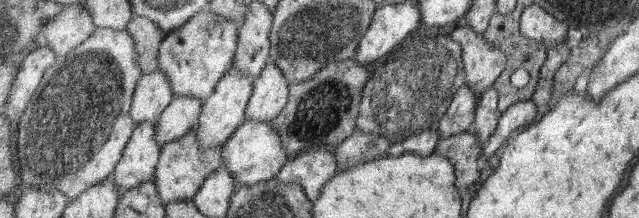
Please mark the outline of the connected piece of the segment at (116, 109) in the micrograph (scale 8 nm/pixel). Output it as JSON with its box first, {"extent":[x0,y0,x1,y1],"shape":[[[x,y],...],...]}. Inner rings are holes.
{"extent":[16,28,144,202],"shape":[[[97,28],[73,53],[59,60],[54,70],[48,73],[47,80],[41,82],[38,92],[28,105],[26,116],[20,120],[22,124],[18,130],[20,140],[16,162],[22,170],[22,187],[60,189],[69,196],[69,202],[72,202],[86,189],[98,186],[99,182],[114,174],[136,129],[131,111],[138,81],[144,74],[136,61],[138,49],[135,38],[126,29],[114,28]]]}

